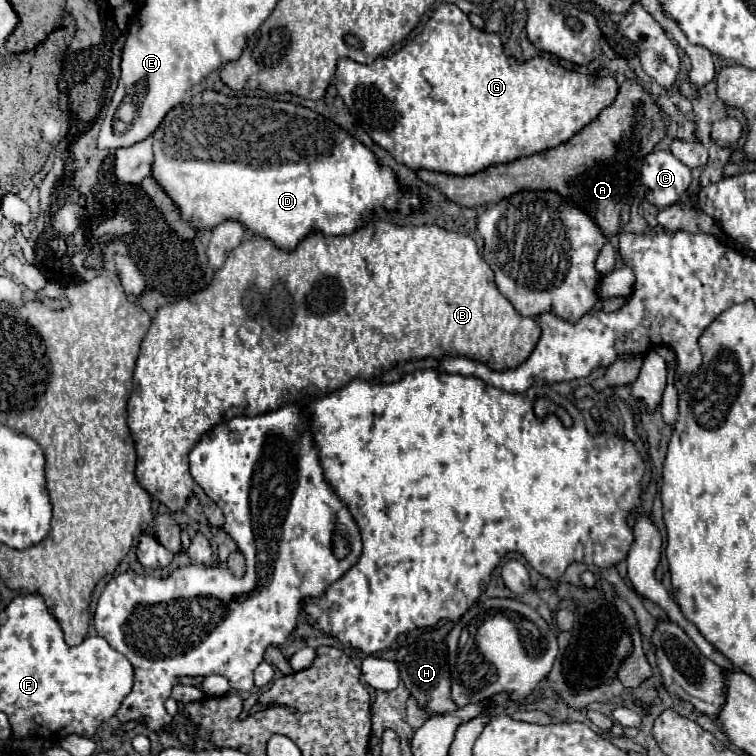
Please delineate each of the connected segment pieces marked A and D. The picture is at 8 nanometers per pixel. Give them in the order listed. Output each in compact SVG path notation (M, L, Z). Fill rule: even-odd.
M624 80L616 102L612 102L610 108L606 108L606 112L590 122L582 132L556 148L518 158L508 164L490 166L472 176L450 176L432 170L416 170L416 176L462 208L486 206L490 202L504 200L518 190L554 190L564 198L574 200L598 222L606 236L612 236L628 222L632 198L640 186L638 170L642 158L644 154L650 154L660 140L664 140L666 128L666 114L662 114L652 96L636 80ZM618 124L622 124L622 132L626 132L622 140L614 136L614 132L618 132Z
M204 90L200 94L196 94L192 98L190 104L180 104L176 108L172 108L166 118L162 120L162 124L156 128L156 132L152 134L154 138L154 166L152 166L152 176L156 178L156 182L166 190L166 194L174 200L174 204L178 206L182 218L192 224L194 228L216 228L220 222L224 220L238 220L242 222L248 230L252 230L254 234L260 234L264 238L270 238L278 248L282 250L294 250L296 244L310 232L322 232L326 236L338 236L338 234L348 234L352 230L356 230L358 226L362 226L362 214L368 216L372 210L398 210L402 214L414 210L420 200L414 194L402 194L394 172L390 168L378 166L374 154L356 138L352 138L348 132L340 130L334 122L322 118L320 114L302 108L302 106L294 106L288 102L280 102L280 100L272 100L272 98L250 98L250 96L224 96L212 90Z

